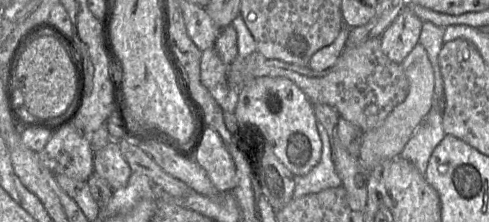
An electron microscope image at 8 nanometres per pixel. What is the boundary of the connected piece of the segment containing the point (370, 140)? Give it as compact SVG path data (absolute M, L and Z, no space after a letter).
M418 42L401 65L409 82L406 98L388 114L380 125L361 135L359 160L369 172L381 162L399 156L432 106L434 73L425 48Z

